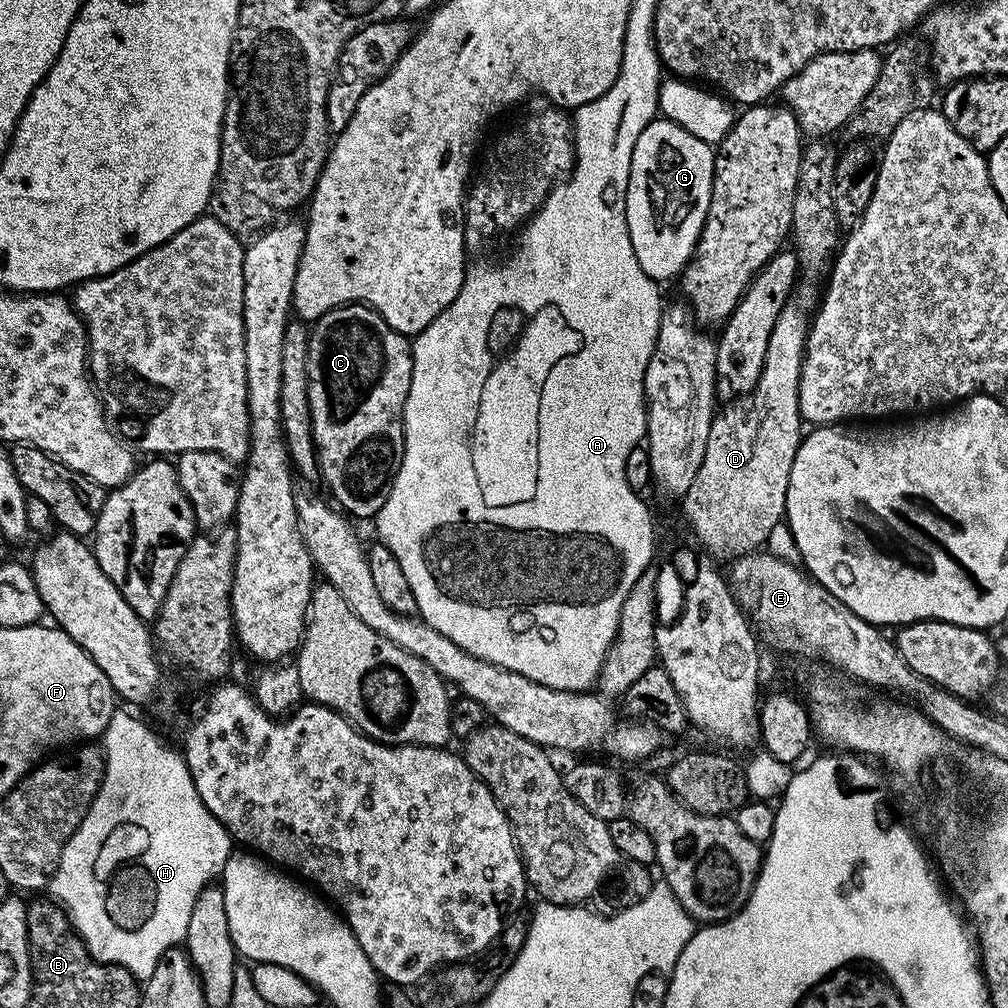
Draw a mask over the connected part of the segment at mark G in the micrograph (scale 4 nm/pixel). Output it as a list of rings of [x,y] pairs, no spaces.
[[[657,118],[649,122],[646,130],[642,130],[642,134],[638,134],[638,142],[634,142],[634,154],[630,158],[630,182],[626,190],[626,226],[630,230],[630,242],[634,242],[634,255],[638,258],[638,266],[642,266],[642,270],[646,270],[650,279],[657,282],[675,281],[688,265],[688,261],[692,259],[698,238],[702,234],[702,226],[706,222],[706,214],[710,210],[710,194],[714,186],[715,165],[716,153],[713,145],[705,142],[701,136],[690,134],[690,130],[678,126],[675,120]]]

